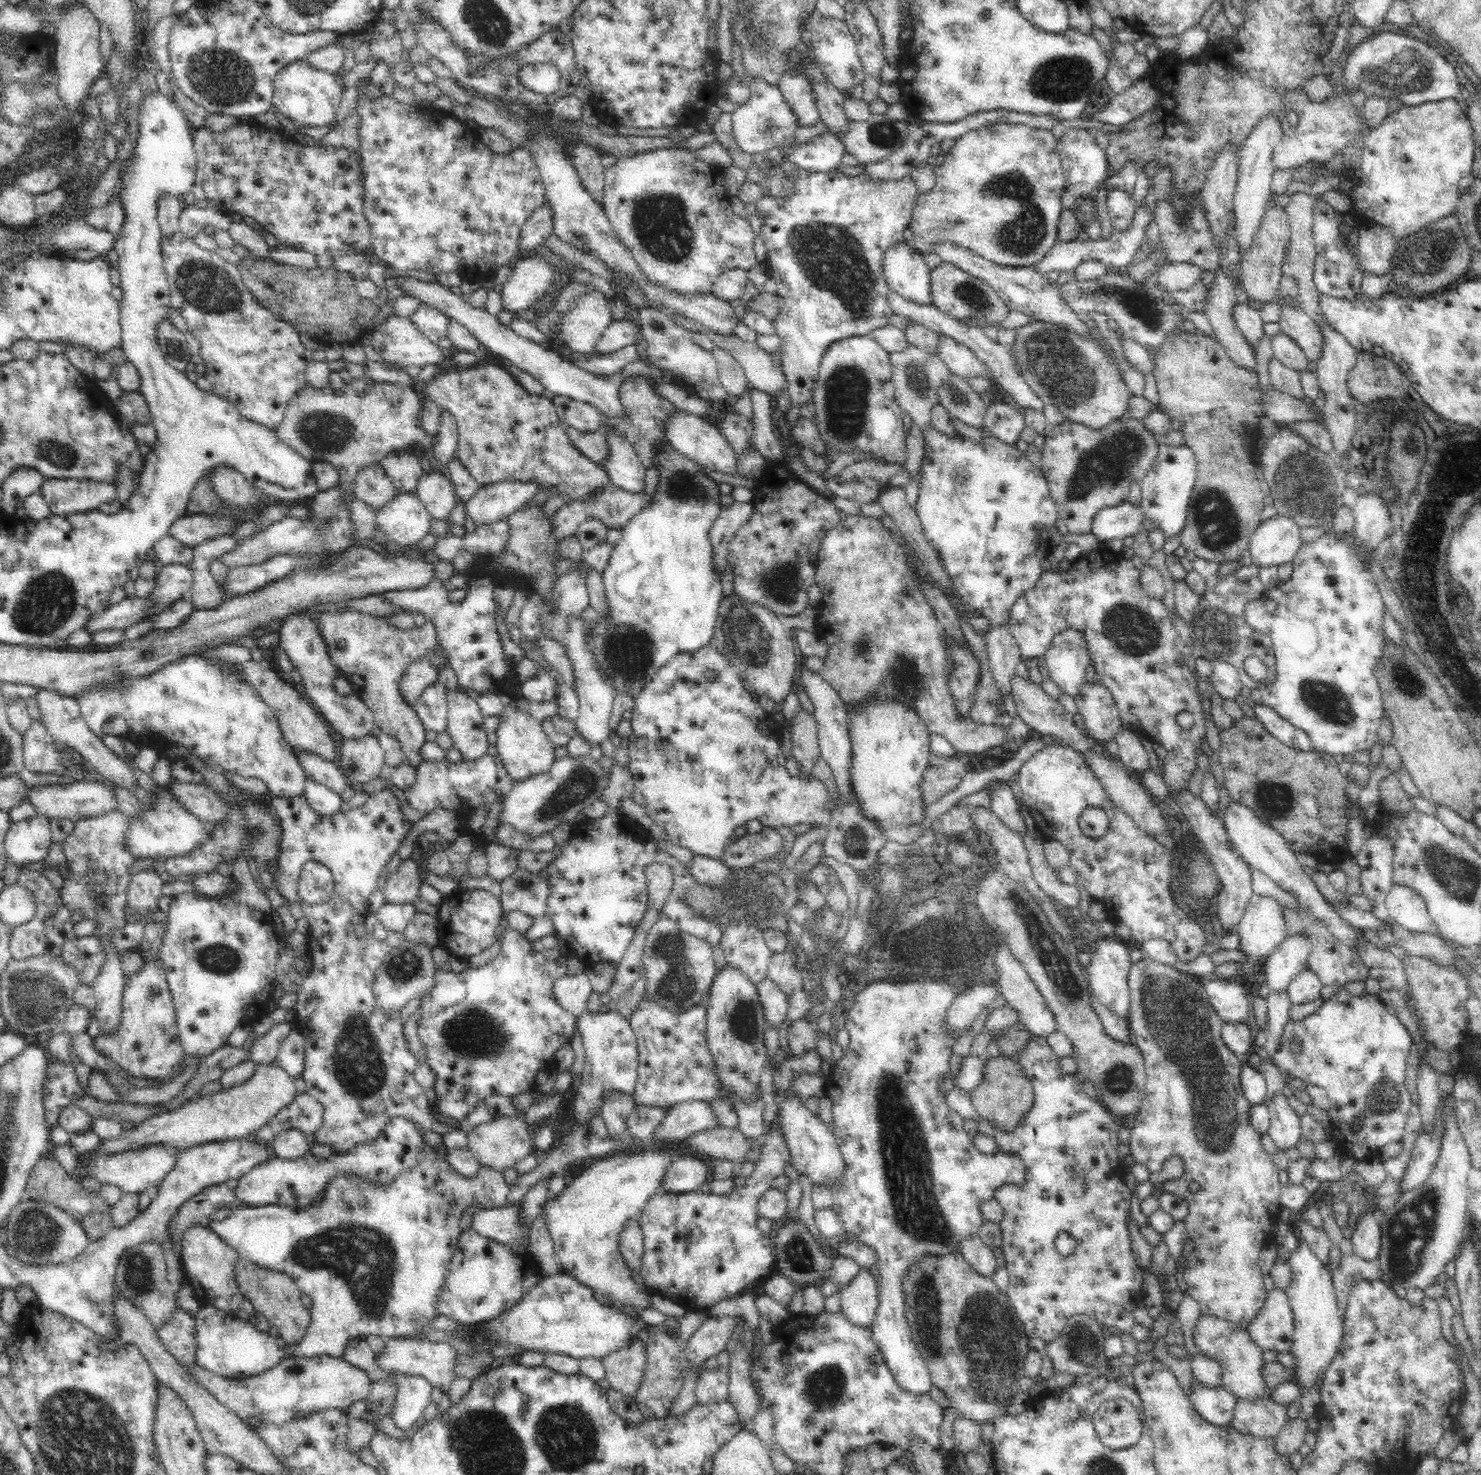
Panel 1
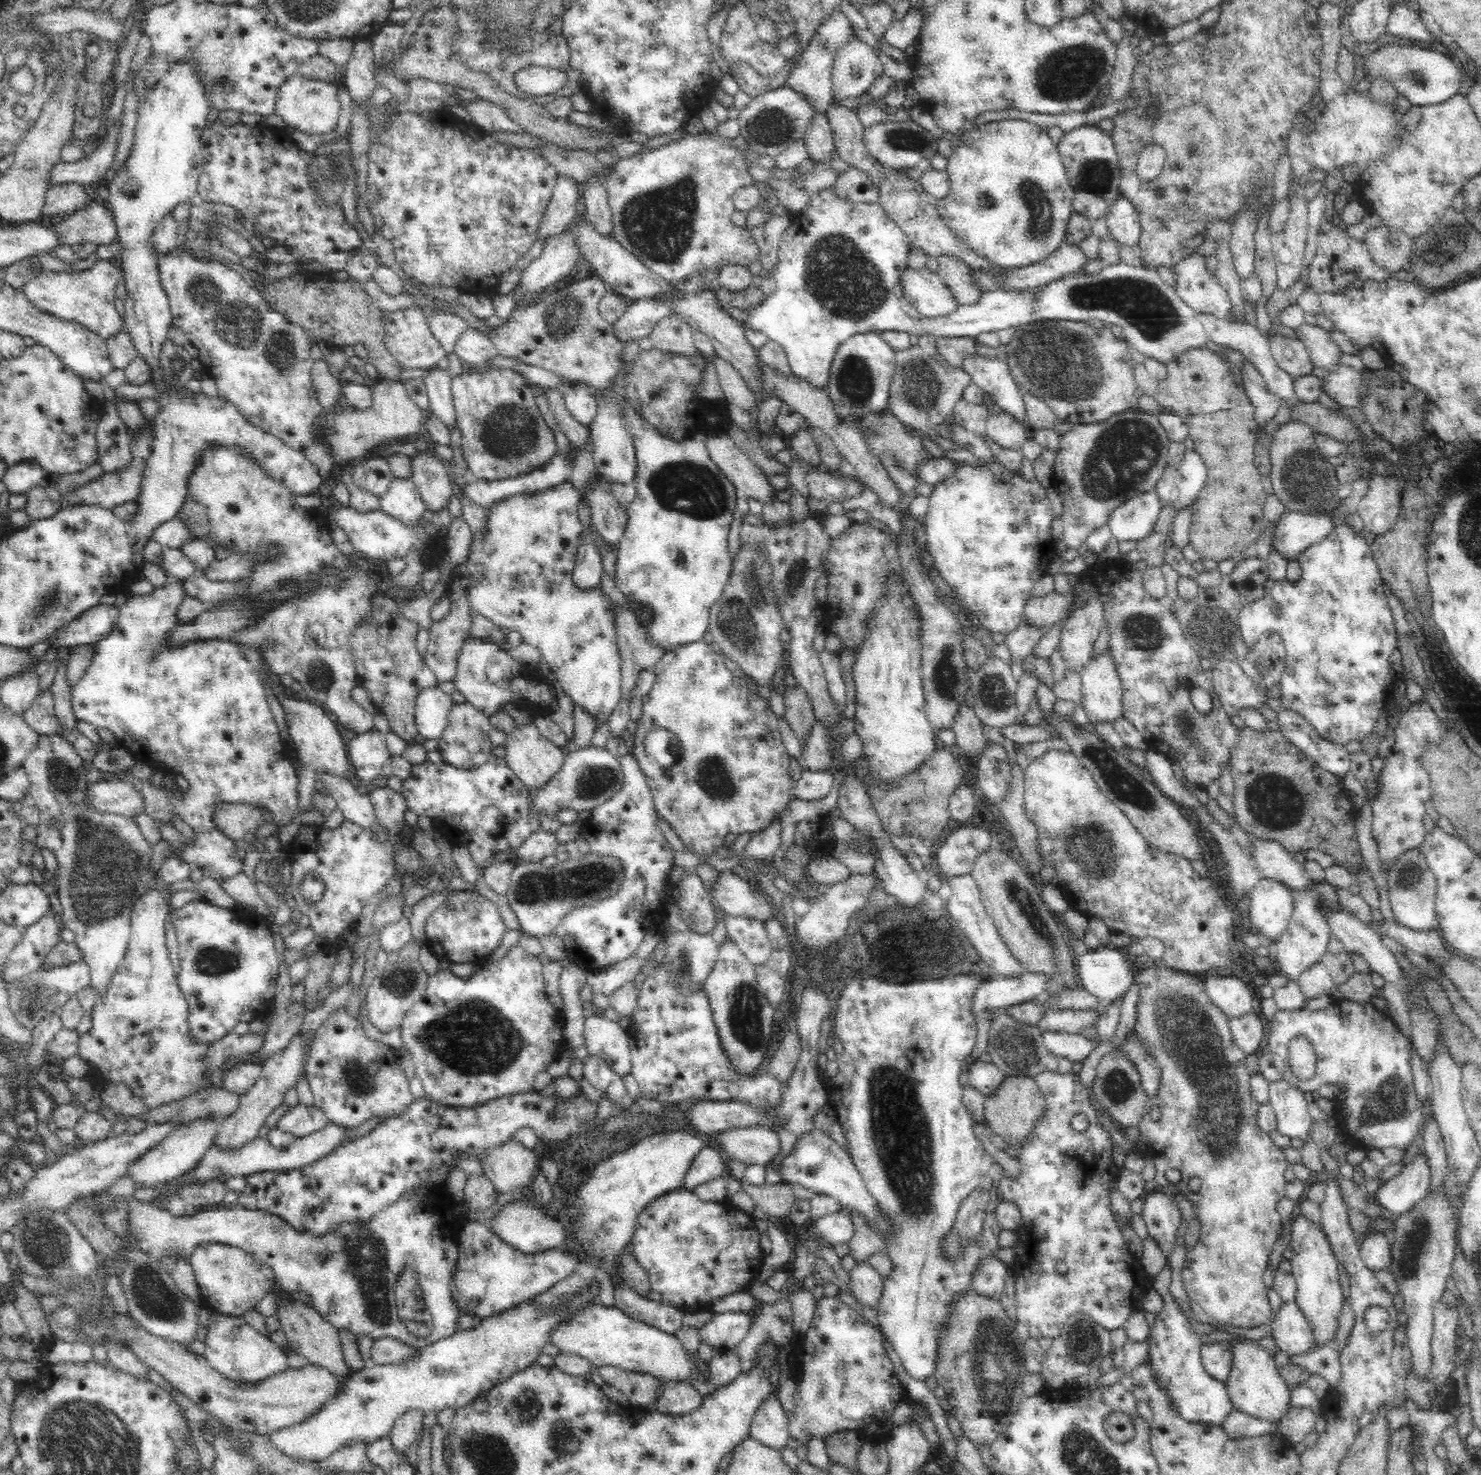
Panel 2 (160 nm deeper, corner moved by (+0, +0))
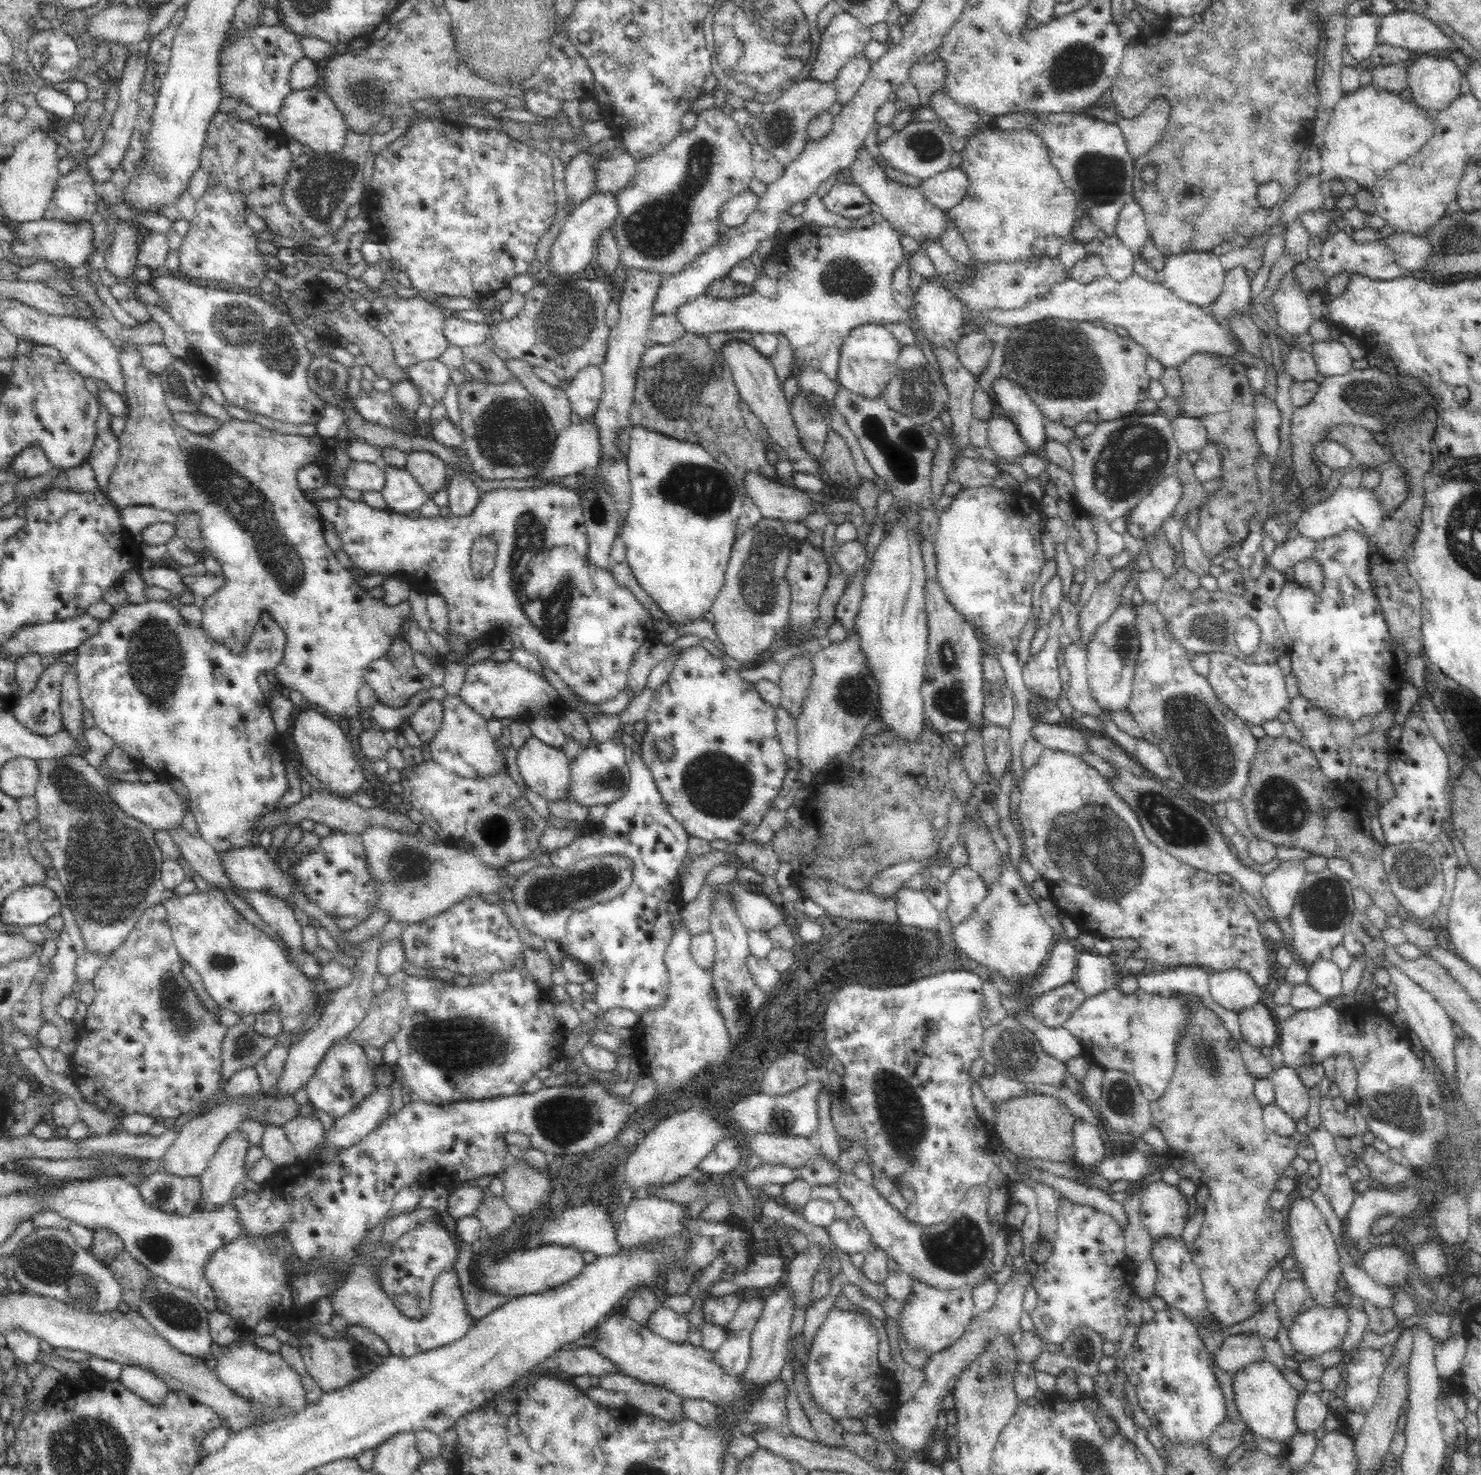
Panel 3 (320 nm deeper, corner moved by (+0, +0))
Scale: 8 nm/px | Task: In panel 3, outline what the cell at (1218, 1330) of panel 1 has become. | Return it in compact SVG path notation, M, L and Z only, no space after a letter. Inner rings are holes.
M1265 1358L1248 1363L1234 1373L1232 1390L1234 1390L1234 1406L1248 1428L1262 1438L1278 1440L1286 1446L1289 1438L1296 1433L1294 1414L1300 1394L1297 1389L1290 1386L1280 1368Z

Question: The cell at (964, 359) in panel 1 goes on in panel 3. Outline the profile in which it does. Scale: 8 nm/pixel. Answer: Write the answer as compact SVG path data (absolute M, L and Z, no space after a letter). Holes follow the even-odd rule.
M998 376L990 382L990 393L1005 410L1004 416L1017 426L1022 439L1028 445L1028 451L1042 455L1042 445L1046 435L1042 424L1042 415L1030 396L1010 378Z

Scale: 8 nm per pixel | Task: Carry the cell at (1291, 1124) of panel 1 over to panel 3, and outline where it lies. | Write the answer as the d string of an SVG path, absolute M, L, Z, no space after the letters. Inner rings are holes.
M1283 1065L1270 1074L1274 1086L1274 1102L1291 1122L1300 1124L1310 1110L1310 1095L1302 1082Z

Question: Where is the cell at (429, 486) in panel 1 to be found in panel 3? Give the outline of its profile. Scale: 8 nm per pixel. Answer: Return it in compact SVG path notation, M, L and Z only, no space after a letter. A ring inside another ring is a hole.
M413 451L407 454L406 470L431 498L448 484L447 464L432 452Z

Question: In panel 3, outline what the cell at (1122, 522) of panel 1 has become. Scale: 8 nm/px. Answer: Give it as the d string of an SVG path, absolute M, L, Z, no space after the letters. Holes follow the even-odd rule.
M1175 475L1155 484L1152 490L1125 514L1125 532L1139 540L1156 532L1170 516L1179 496L1180 483Z

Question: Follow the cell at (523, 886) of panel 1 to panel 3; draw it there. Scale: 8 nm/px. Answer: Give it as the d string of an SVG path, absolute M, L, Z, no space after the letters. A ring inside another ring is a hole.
M608 854L576 860L568 868L538 865L516 878L510 889L526 930L545 941L556 942L564 939L568 920L574 912L620 896L630 886L632 877L633 861L630 858Z

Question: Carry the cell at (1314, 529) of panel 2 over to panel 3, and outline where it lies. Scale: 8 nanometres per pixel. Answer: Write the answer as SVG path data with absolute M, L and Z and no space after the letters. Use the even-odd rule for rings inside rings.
M1340 485L1324 502L1310 506L1310 508L1302 508L1300 516L1294 522L1295 533L1302 538L1320 540L1350 527L1362 531L1368 535L1368 538L1371 538L1383 520L1383 514L1381 514L1379 504L1376 502L1377 498L1374 498L1371 492L1372 487L1350 490Z

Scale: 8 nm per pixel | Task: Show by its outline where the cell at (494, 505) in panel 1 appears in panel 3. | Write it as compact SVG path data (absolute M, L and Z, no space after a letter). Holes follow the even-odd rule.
M593 417L572 424L557 433L550 460L533 477L546 484L574 473L598 469L598 435Z

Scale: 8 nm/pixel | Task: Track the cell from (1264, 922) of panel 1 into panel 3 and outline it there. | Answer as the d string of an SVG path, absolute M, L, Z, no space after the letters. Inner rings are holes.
M1287 860L1280 862L1280 866L1271 874L1262 876L1262 900L1266 900L1264 910L1277 925L1292 912L1307 873L1302 860Z

